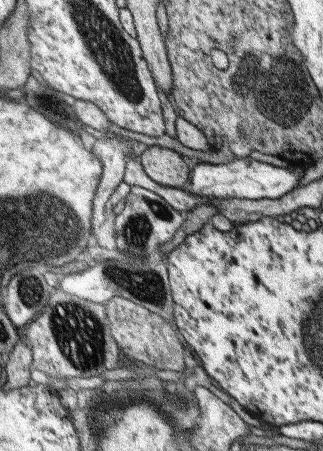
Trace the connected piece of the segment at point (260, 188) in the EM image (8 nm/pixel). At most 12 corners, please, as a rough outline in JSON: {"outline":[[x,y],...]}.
{"outline":[[256,161],[198,163],[187,188],[207,198],[277,199],[304,171]]}

